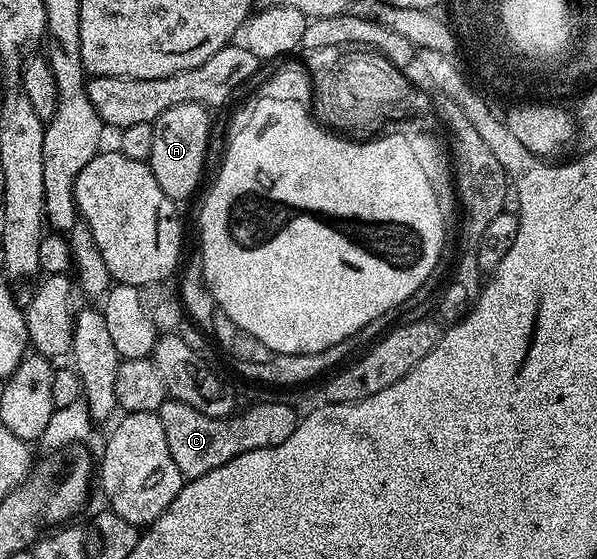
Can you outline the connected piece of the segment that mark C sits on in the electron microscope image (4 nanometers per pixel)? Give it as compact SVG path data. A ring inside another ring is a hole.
M168 399L159 408L158 415L161 427L165 427L165 443L169 443L169 455L173 455L173 463L177 463L177 471L181 471L183 478L190 479L213 471L213 467L229 463L229 459L245 451L285 443L285 439L293 435L301 420L300 414L295 412L296 406L277 399L267 401L264 405L255 405L244 413L236 412L230 417L210 417L201 415L201 411L193 411L193 407L185 403Z

